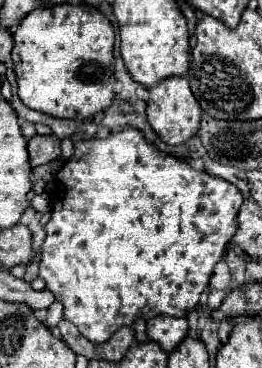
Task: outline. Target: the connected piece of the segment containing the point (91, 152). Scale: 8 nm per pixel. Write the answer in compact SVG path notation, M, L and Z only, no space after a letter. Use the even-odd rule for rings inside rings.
M124 129L120 133L110 133L106 139L86 139L86 141L78 141L74 145L74 155L66 161L66 165L58 171L56 175L58 181L58 189L52 197L52 219L48 221L46 229L46 239L40 247L40 277L46 281L46 289L50 289L56 297L56 301L60 301L64 305L64 319L72 321L78 331L92 343L104 343L110 339L110 335L124 327L124 325L132 325L136 319L152 319L156 315L172 315L172 317L186 317L192 309L198 307L200 295L206 291L214 265L218 261L222 261L228 243L232 241L234 233L236 233L236 213L242 205L242 197L240 191L220 179L220 177L212 177L206 171L196 171L192 169L186 161L180 161L172 155L166 155L162 151L158 151L156 147L152 147L144 135L138 129Z

